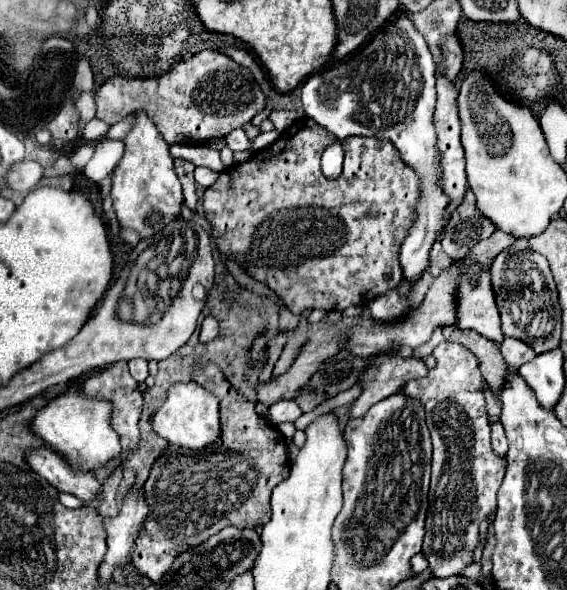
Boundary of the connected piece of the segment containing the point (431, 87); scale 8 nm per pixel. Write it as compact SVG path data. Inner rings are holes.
M400 16L388 26L380 28L374 38L358 52L336 62L318 74L312 74L302 86L304 114L336 138L348 136L372 136L388 138L400 150L402 160L420 174L422 198L416 208L416 222L406 236L400 250L400 264L404 276L418 280L428 264L428 254L438 238L444 208L448 200L438 186L438 150L436 132L432 126L432 114L436 106L436 78L434 60L408 16Z

